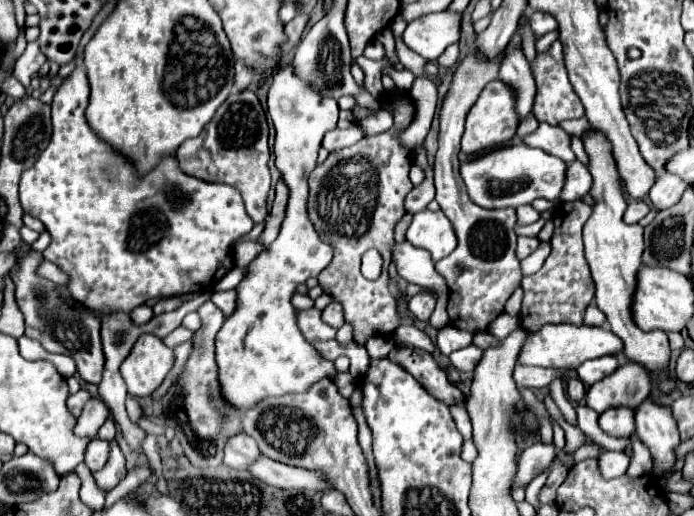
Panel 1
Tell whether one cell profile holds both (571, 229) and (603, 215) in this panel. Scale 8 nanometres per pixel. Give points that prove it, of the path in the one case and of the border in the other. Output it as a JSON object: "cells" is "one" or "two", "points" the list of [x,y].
{"cells":"two","points":[[592,206],[592,210],[594,210],[592,216],[588,218],[583,227],[583,245],[585,246],[585,257],[595,282],[594,299]]}

